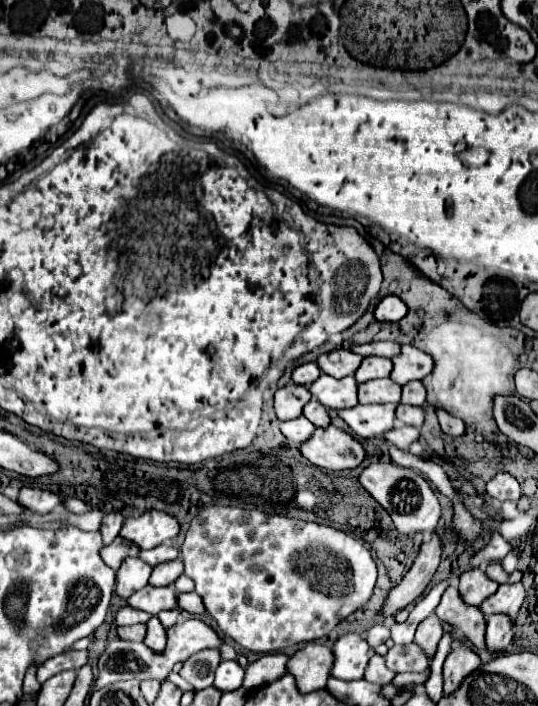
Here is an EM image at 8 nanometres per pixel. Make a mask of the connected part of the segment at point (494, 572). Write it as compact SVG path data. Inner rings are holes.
M490 562L488 568L486 568L486 574L488 574L488 578L492 578L492 580L498 582L498 584L508 582L508 578L510 578L510 574L504 572L504 568L502 568L498 562Z

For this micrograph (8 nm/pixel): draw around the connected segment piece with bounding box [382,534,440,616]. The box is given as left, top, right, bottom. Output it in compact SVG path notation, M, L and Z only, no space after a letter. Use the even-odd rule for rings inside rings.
M432 534L432 540L428 544L422 544L418 558L414 560L412 568L404 576L404 580L390 590L388 600L384 604L384 616L392 616L398 610L410 606L430 584L436 568L440 564L440 540L436 534Z

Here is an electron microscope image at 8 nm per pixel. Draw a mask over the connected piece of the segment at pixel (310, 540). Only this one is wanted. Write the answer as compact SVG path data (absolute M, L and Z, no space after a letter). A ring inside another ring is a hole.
M234 506L202 508L198 512L198 516L194 516L194 520L186 532L186 538L184 538L184 544L180 550L180 558L184 562L184 574L196 582L196 594L202 596L208 614L218 622L220 630L226 636L230 636L232 640L236 640L242 648L252 650L252 652L260 652L260 654L278 652L282 648L310 642L310 640L318 640L318 638L330 634L346 616L360 610L370 600L374 586L376 586L376 578L378 578L378 570L376 570L376 562L374 562L372 554L350 534L344 534L342 530L336 530L332 526L322 526L322 524L314 524L314 522L288 518L282 514L266 514L262 510L244 510L244 508L234 508Z

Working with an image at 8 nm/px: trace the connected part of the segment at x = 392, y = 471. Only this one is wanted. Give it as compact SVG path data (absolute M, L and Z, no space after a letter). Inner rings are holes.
M376 462L362 470L360 484L372 494L372 498L390 514L394 526L402 534L432 532L440 520L440 502L430 484L414 470L402 468L394 462Z

